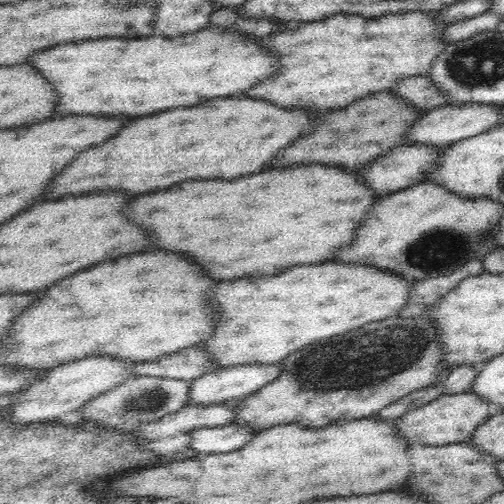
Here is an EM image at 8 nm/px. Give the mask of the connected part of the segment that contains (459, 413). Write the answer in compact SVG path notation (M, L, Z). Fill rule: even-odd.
M472 392L443 395L430 404L404 412L394 421L397 426L397 434L403 436L408 443L420 443L426 446L439 447L445 444L464 443L472 437L476 430L484 424L488 418L495 414L493 404L488 400L473 394Z

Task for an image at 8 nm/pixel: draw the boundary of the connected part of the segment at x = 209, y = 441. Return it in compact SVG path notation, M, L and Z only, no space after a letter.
M234 423L215 428L202 428L191 433L190 444L196 452L224 454L242 448L257 436L257 431L248 426L235 426Z

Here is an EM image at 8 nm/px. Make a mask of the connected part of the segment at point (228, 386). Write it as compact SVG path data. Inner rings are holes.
M242 364L228 368L218 368L215 372L206 374L191 382L189 405L226 404L236 405L244 398L258 392L266 384L277 380L283 372L283 366L276 364Z

